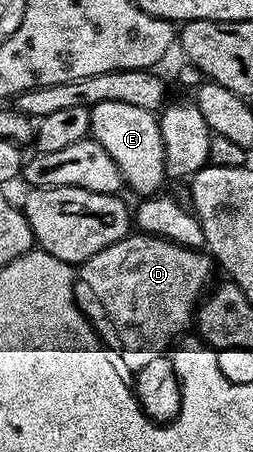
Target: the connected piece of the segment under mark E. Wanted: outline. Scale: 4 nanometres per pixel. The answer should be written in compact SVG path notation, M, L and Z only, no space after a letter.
M96 103L89 106L89 136L108 151L116 163L123 182L138 195L154 195L159 192L162 181L167 180L164 163L164 139L160 135L158 117L144 107L132 107L128 103Z

